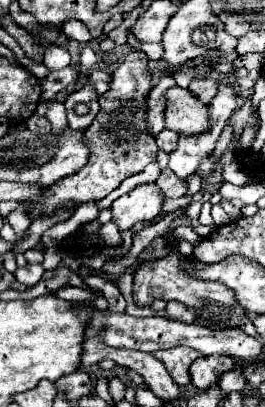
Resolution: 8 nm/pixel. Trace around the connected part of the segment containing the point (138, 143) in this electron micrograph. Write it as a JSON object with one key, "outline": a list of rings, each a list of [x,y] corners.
{"outline":[[[131,51],[125,61],[117,67],[113,73],[113,83],[109,91],[99,99],[99,113],[95,115],[93,123],[83,131],[83,141],[89,147],[91,155],[87,165],[77,171],[71,177],[63,177],[55,181],[51,187],[47,187],[37,199],[29,201],[33,209],[29,211],[31,221],[41,217],[53,217],[57,209],[67,207],[69,203],[73,207],[79,207],[81,203],[99,201],[101,197],[109,195],[113,189],[121,185],[125,177],[131,177],[139,171],[143,171],[149,163],[157,161],[157,143],[155,137],[147,131],[147,95],[151,89],[151,75],[145,69],[147,67],[147,55],[141,51]]]}

